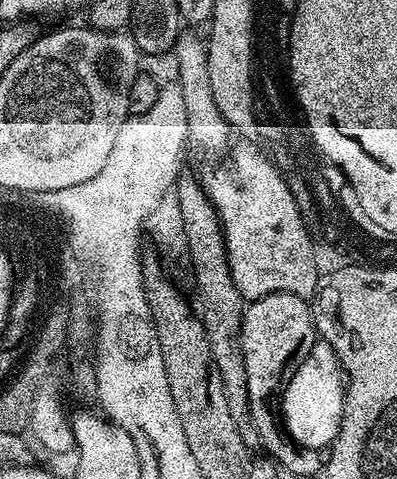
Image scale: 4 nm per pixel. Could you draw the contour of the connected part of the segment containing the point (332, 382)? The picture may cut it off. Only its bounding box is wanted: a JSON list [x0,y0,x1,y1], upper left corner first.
[281,340,346,450]

